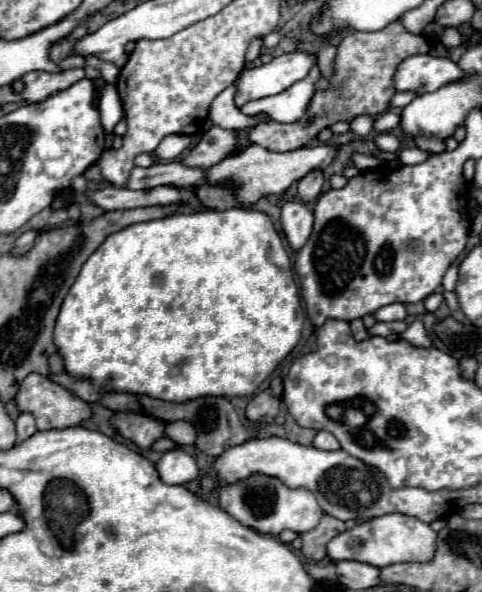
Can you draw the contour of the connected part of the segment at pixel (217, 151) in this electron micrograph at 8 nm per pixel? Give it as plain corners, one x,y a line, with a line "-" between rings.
211,127
203,139
191,149
189,157
183,159
189,167
213,167
225,157
233,155
239,149
239,131
237,129
223,129
223,127

